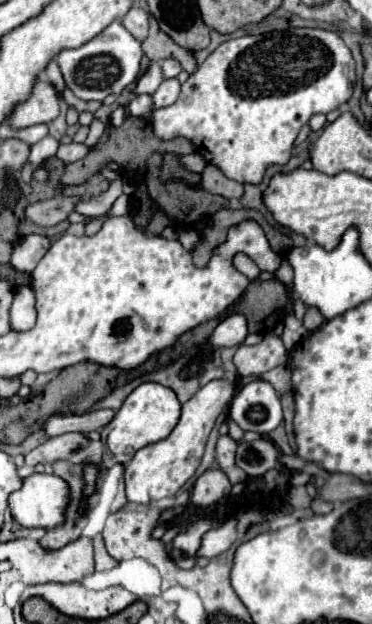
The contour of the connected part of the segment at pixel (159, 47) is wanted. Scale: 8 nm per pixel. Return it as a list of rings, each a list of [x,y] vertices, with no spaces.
[[[150,19],[150,33],[148,37],[142,41],[142,51],[148,55],[148,59],[152,61],[162,61],[162,59],[176,59],[180,61],[182,69],[188,73],[194,73],[198,69],[198,63],[194,59],[194,55],[190,55],[190,51],[182,49],[180,45],[172,43],[172,39],[168,39],[168,35],[164,35],[158,27],[156,21]]]

